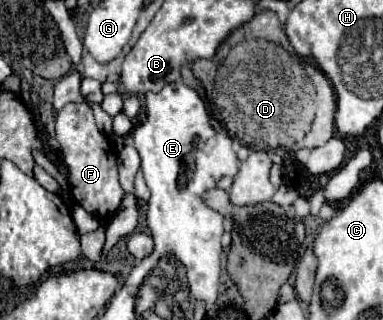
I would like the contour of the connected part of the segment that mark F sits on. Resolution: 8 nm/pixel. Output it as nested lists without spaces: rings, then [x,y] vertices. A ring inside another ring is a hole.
[[[68,103],[56,117],[56,141],[60,143],[60,155],[62,155],[62,161],[68,169],[68,183],[72,187],[72,195],[74,199],[94,217],[100,217],[100,219],[110,219],[118,207],[120,207],[120,201],[122,201],[122,187],[118,183],[118,157],[116,153],[112,151],[112,147],[108,145],[108,139],[98,131],[96,127],[96,121],[94,121],[94,113],[92,113],[92,107],[88,103]]]

